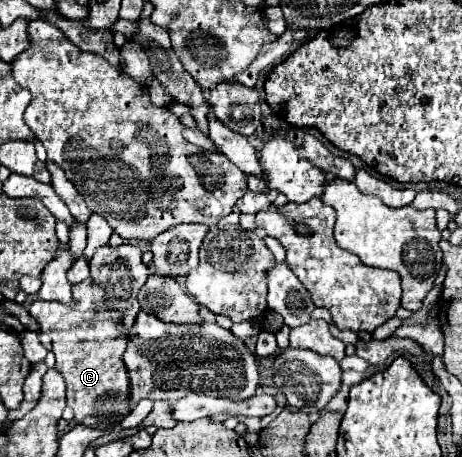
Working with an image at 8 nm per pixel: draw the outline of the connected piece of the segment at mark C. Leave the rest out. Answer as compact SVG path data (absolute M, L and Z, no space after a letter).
M85 279L77 285L73 285L73 303L65 305L65 303L43 303L43 301L35 301L29 307L31 317L39 323L41 333L47 333L51 337L53 343L53 353L57 357L55 369L61 371L61 375L65 377L67 383L67 405L75 411L75 421L79 425L85 427L97 427L101 431L113 429L117 425L121 425L121 421L129 415L129 371L125 371L125 363L121 359L121 355L127 349L127 333L125 327L121 327L121 313L105 307L105 293L101 291L101 287L97 287L91 279Z

